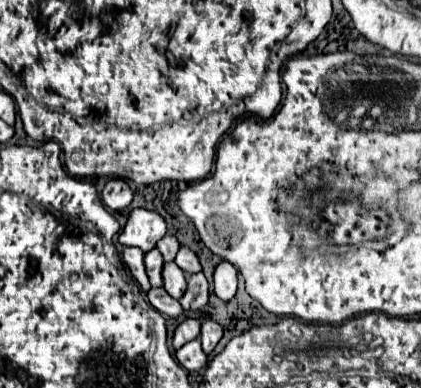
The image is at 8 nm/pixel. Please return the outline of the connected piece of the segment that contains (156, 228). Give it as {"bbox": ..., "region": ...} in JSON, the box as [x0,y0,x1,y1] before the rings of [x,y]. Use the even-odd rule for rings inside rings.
{"bbox":[118,209,166,253],"region":[[[134,209],[118,241],[124,247],[138,247],[144,253],[148,253],[156,247],[156,243],[164,235],[166,235],[166,223],[158,213],[146,211],[146,209]]]}

